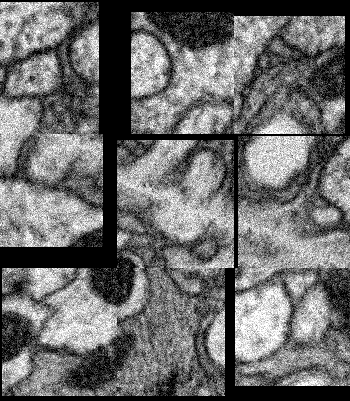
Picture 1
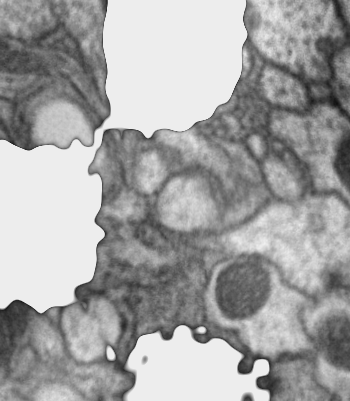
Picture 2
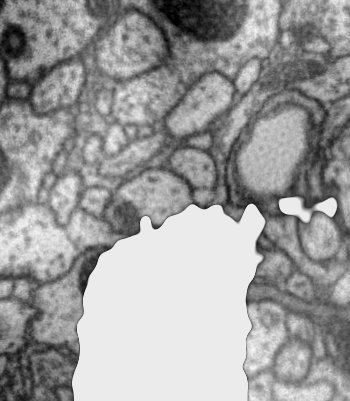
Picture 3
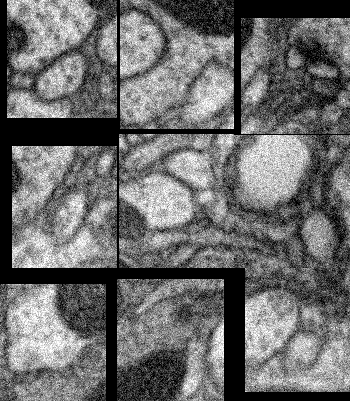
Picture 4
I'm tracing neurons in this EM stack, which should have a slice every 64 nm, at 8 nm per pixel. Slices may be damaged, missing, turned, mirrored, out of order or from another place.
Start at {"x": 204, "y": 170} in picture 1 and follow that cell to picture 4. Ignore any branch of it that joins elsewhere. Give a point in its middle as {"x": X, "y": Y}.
{"x": 186, "y": 165}

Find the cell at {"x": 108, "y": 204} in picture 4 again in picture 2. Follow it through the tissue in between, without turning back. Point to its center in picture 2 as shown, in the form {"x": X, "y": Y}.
{"x": 236, "y": 212}

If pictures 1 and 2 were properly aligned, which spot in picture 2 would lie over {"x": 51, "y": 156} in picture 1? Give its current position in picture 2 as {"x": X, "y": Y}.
{"x": 280, "y": 172}

